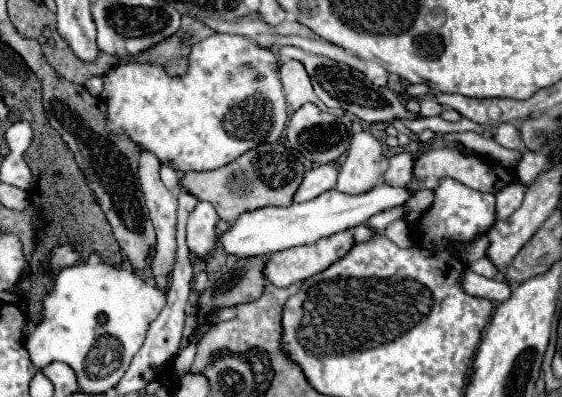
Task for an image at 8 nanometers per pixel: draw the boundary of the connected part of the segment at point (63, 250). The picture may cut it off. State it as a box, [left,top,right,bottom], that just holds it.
[52,247,80,269]

